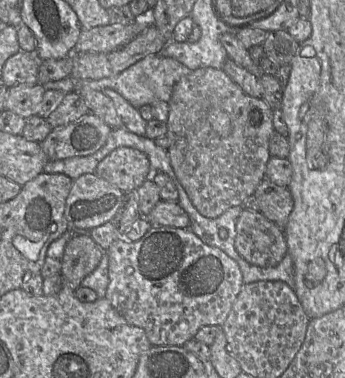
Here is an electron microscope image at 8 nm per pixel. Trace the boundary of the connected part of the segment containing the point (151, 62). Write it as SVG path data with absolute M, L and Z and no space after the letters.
M160 54L150 55L136 62L119 74L98 80L76 80L67 77L61 80L49 81L43 84L45 90L60 90L63 93L74 91L78 86L89 87L96 91L111 89L119 93L135 108L152 105L157 101L169 102L175 84L191 70L182 63Z

